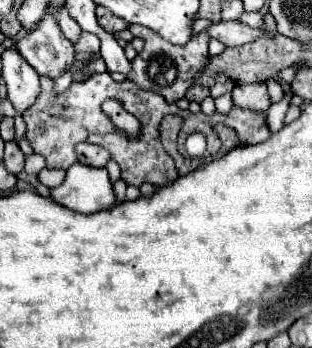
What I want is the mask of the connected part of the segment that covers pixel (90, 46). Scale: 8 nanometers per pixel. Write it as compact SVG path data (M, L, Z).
M83 33L81 41L75 45L77 53L89 53L89 55L97 55L99 53L99 39L91 33Z

